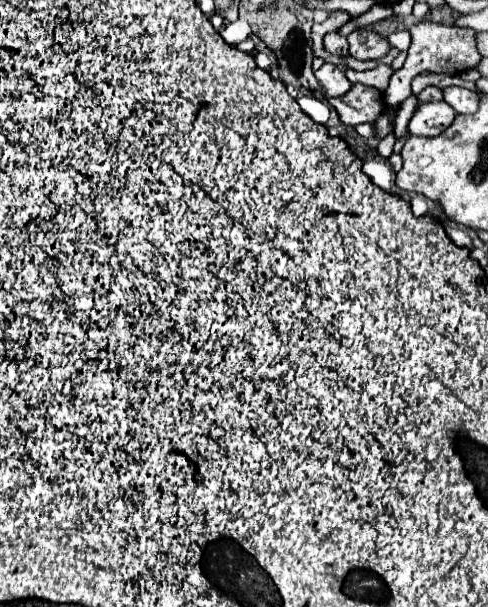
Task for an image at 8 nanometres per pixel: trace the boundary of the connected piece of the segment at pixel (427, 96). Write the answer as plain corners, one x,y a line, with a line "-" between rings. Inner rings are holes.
427,86
419,96
417,96
421,102
435,102
435,100
443,100
443,90
441,88
433,88
433,86

